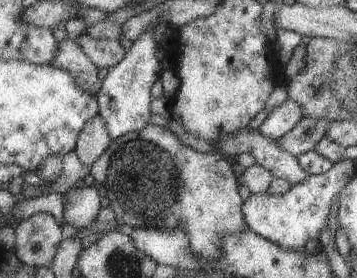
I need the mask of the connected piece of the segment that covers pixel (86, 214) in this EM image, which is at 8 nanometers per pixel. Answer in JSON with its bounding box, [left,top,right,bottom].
[64,186,104,230]

